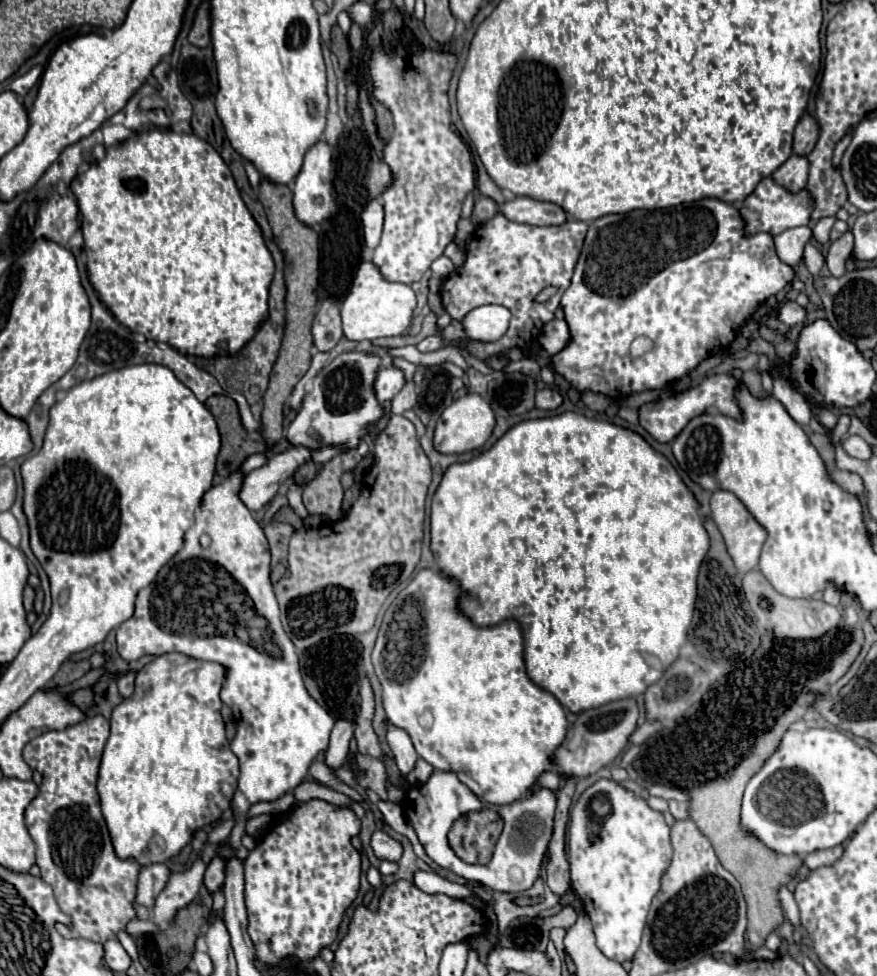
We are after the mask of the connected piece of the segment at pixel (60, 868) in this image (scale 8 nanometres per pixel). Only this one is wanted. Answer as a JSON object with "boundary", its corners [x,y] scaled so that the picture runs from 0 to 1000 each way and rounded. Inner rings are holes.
{"boundary":[[[109,733],[73,749],[48,751],[27,765],[27,780],[36,788],[50,794],[41,819],[30,829],[30,847],[36,862],[41,864],[41,886],[46,888],[48,901],[62,911],[66,929],[82,940],[80,948],[64,946],[64,954],[75,962],[100,962],[109,966],[121,966],[123,962],[132,962],[135,956],[144,954],[144,948],[155,942],[153,921],[160,897],[157,884],[153,884],[151,880],[139,882],[132,878],[123,858],[121,843],[114,833],[109,800],[123,751],[125,751],[125,741],[119,735]]]}

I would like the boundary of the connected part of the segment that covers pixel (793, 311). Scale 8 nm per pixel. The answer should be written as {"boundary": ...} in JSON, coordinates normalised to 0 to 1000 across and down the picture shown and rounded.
{"boundary":[[[896,310],[896,313],[892,315],[892,319],[887,321],[887,327],[889,327],[894,333],[899,333],[899,335],[912,333],[912,331],[917,331],[917,327],[919,327],[919,317],[912,315],[910,310]]]}

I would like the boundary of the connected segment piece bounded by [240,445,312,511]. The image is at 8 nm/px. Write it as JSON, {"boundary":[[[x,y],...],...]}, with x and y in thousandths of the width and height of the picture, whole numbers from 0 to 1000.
{"boundary":[[[333,456],[322,464],[308,466],[306,474],[285,483],[274,501],[274,511],[285,524],[296,524],[315,507],[317,499],[349,472],[353,472],[356,460],[349,456]]]}

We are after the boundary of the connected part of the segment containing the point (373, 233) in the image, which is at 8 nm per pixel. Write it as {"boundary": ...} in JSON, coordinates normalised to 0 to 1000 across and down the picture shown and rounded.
{"boundary":[[[426,204],[417,210],[413,218],[413,231],[415,231],[415,251],[420,255],[426,255],[433,249],[438,233],[438,212],[433,204]]]}

